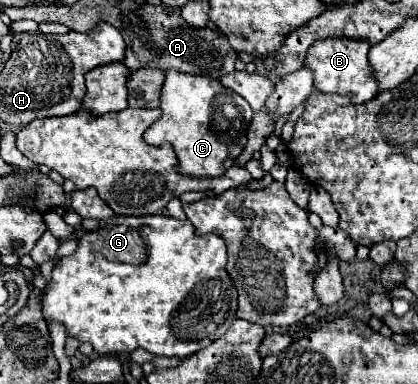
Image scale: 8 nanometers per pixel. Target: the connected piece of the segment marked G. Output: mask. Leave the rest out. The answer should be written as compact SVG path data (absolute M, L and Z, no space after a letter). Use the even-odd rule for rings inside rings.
M154 215L152 225L144 225L142 217L120 217L120 219L110 219L108 223L102 223L96 231L88 231L80 237L78 249L68 255L58 259L52 271L52 279L48 281L46 289L40 295L40 305L42 305L42 315L44 319L62 323L66 327L66 335L78 339L80 343L90 343L98 355L116 355L116 353L130 353L134 349L144 349L152 355L164 355L164 357L188 357L206 345L210 345L214 339L222 337L226 329L232 325L236 319L236 309L238 309L238 293L232 283L232 279L226 273L226 243L222 237L208 233L194 237L194 227L190 221L178 221L168 215Z

